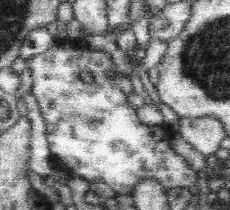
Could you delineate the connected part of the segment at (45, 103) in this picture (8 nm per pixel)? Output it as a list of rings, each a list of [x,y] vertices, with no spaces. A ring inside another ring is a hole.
[[[61,41],[52,45],[46,52],[26,60],[32,71],[31,93],[38,102],[41,117],[45,122],[45,136],[52,158],[58,158],[64,168],[71,170],[72,176],[83,178],[89,183],[104,182],[117,194],[128,194],[132,186],[144,178],[155,178],[166,190],[174,186],[188,187],[197,182],[198,173],[186,165],[184,157],[172,151],[168,141],[155,140],[153,126],[140,123],[136,109],[130,107],[124,92],[112,81],[108,81],[113,60],[100,51],[84,50],[77,55],[74,55],[74,52],[76,50],[73,43]],[[82,70],[92,73],[92,82],[82,81]]]

